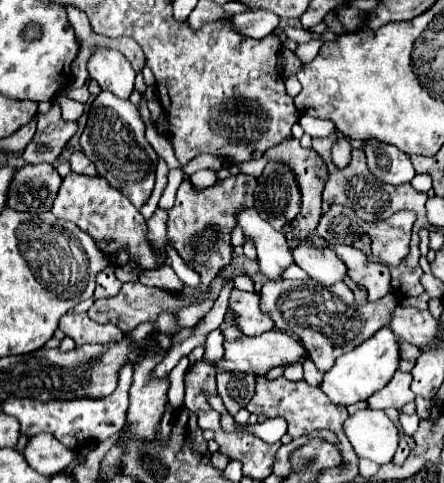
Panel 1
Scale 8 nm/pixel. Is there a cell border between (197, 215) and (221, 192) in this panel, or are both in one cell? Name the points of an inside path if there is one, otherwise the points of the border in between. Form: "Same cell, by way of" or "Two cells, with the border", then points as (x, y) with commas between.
Same cell, by way of (215, 210)

